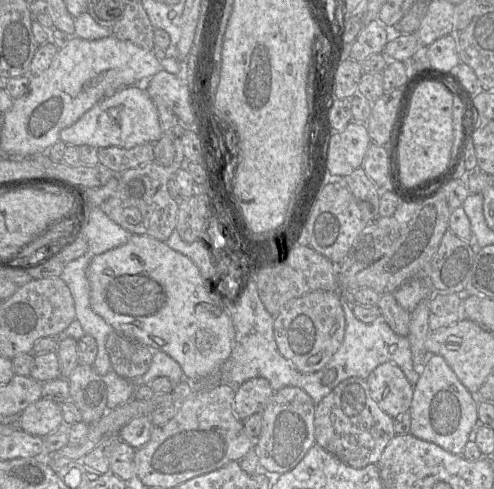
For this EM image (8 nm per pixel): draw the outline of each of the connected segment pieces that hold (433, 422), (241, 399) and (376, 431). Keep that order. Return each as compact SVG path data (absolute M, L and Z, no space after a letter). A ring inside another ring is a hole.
M437 354L430 357L414 385L410 433L432 442L444 450L461 455L466 443L473 437L478 420L478 399L460 382L445 359Z
M263 377L251 378L235 386L234 412L241 420L254 413L262 413L270 402L274 390L270 382Z
M359 377L342 381L316 405L314 427L316 443L353 468L377 464L383 450L396 434L394 418L385 413L372 399L366 380Z

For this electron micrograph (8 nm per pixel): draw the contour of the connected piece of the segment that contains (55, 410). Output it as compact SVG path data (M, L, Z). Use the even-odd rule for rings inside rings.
M40 399L21 412L19 429L34 436L45 437L53 433L62 423L61 404Z

